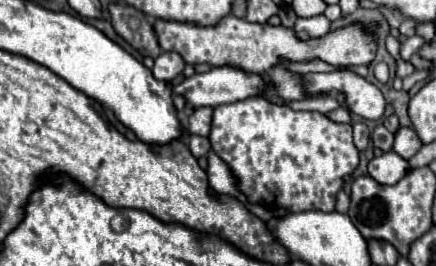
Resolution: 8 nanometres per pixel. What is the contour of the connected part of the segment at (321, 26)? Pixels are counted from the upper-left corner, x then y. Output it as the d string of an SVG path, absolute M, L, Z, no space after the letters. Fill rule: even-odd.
M313 16L309 18L298 17L298 27L293 27L297 36L302 40L312 40L327 34L330 30L331 22L326 16Z

